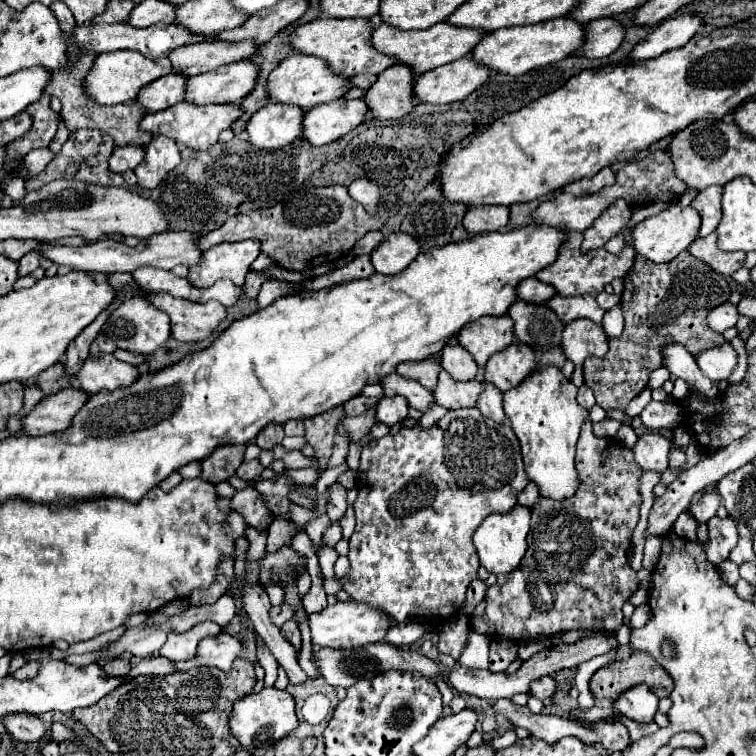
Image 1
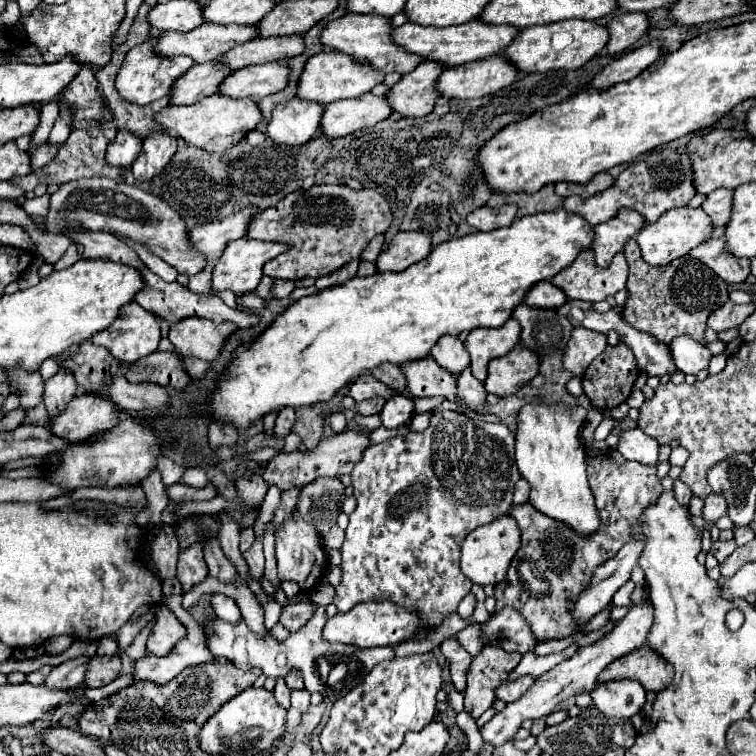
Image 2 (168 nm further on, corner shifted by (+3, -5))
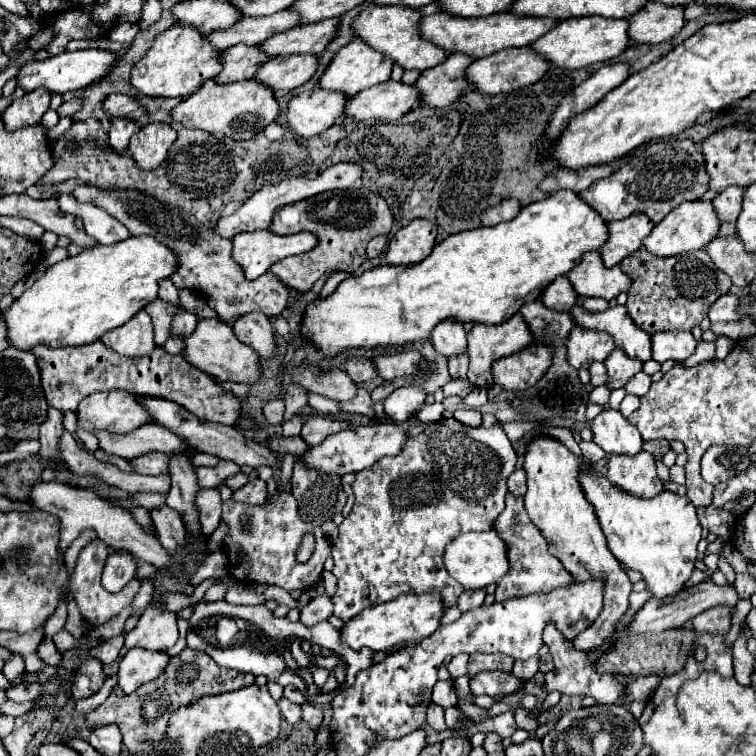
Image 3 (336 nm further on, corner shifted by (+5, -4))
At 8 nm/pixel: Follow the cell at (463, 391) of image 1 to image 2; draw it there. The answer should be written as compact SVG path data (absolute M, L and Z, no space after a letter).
M431 355L401 365L401 371L407 379L409 393L415 397L443 395L445 399L455 399L457 395L455 377L443 367L439 367Z

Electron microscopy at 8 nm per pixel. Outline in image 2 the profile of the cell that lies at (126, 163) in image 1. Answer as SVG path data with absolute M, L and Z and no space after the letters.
M117 131L117 137L107 147L107 163L115 167L129 167L141 153L141 139L131 131Z

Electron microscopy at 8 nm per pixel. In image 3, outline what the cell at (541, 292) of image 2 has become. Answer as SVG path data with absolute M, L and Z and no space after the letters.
M559 276L543 290L541 302L551 310L569 312L573 308L573 304L577 302L577 294L575 294L573 286L569 284L569 280L565 276Z

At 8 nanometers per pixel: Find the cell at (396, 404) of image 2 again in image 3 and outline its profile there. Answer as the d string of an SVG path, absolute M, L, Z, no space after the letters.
M403 386L393 390L383 402L383 406L389 420L393 420L395 424L403 424L423 408L423 402L425 392L419 386Z

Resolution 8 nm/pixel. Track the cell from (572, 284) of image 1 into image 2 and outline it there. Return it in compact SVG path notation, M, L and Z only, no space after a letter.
M581 251L579 259L557 273L551 279L553 285L565 291L569 299L581 299L589 303L605 301L617 291L625 289L627 283L627 263L623 253L617 253L609 267L601 269L593 261L593 251Z

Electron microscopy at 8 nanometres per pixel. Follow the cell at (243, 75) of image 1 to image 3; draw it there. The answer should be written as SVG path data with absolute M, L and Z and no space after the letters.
M293 54L293 56L275 56L255 72L253 80L267 84L271 90L293 90L305 84L317 68L317 56L311 54Z

